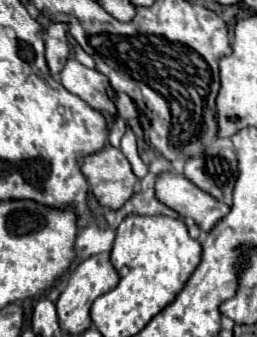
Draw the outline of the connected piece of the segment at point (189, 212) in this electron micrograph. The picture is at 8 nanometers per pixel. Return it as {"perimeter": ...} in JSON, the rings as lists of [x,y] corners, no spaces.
{"perimeter":[[[175,172],[159,174],[155,190],[163,204],[183,218],[193,218],[203,232],[211,232],[215,224],[229,214],[229,206],[225,202],[211,198],[211,194],[199,190],[193,182]]]}

